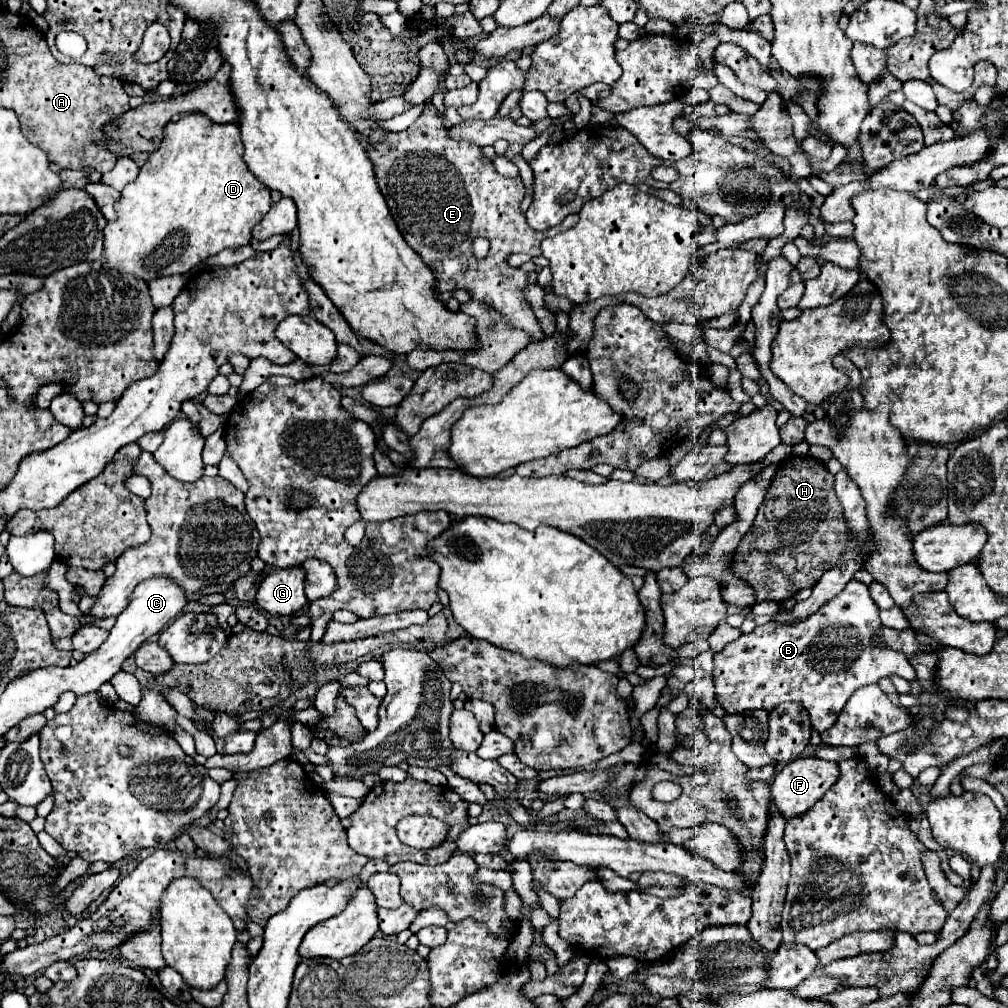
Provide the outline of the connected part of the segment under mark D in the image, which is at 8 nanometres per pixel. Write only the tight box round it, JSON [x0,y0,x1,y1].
[102,114,272,282]

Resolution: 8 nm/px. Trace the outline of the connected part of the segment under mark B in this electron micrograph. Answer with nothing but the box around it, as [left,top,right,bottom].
[714,580,916,732]

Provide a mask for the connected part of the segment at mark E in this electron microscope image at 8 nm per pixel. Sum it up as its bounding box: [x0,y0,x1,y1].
[366,104,578,342]

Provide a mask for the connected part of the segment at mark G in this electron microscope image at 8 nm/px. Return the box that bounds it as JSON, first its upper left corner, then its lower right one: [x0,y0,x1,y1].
[256,568,308,616]

